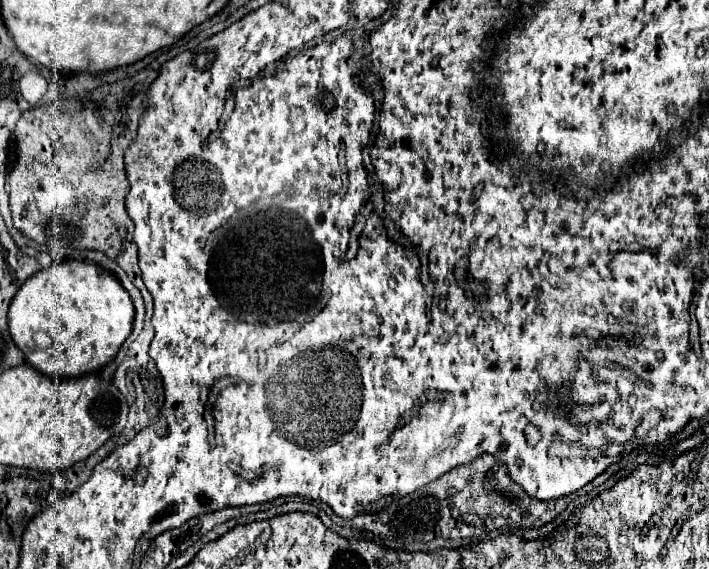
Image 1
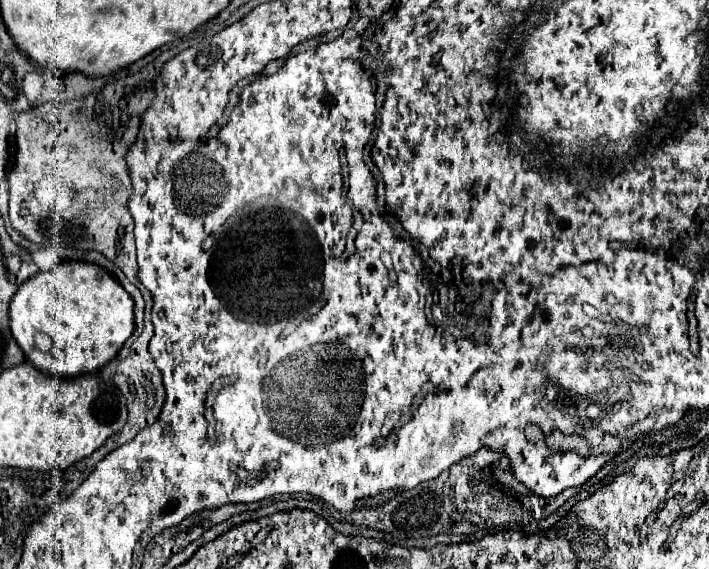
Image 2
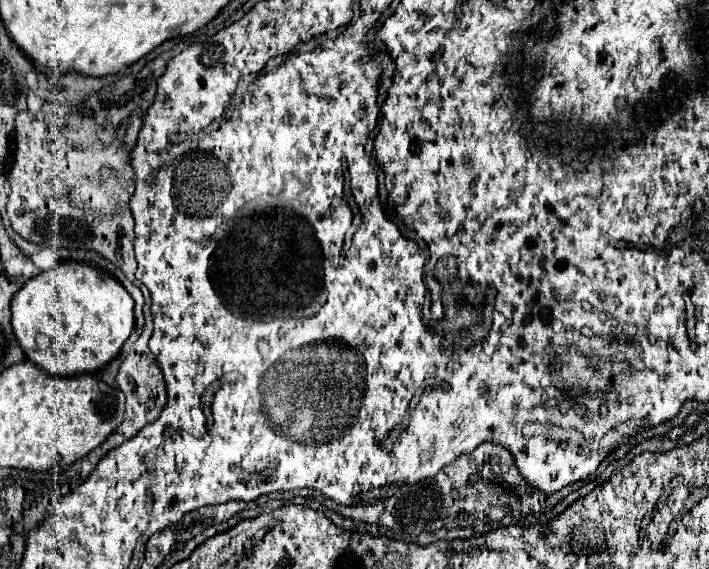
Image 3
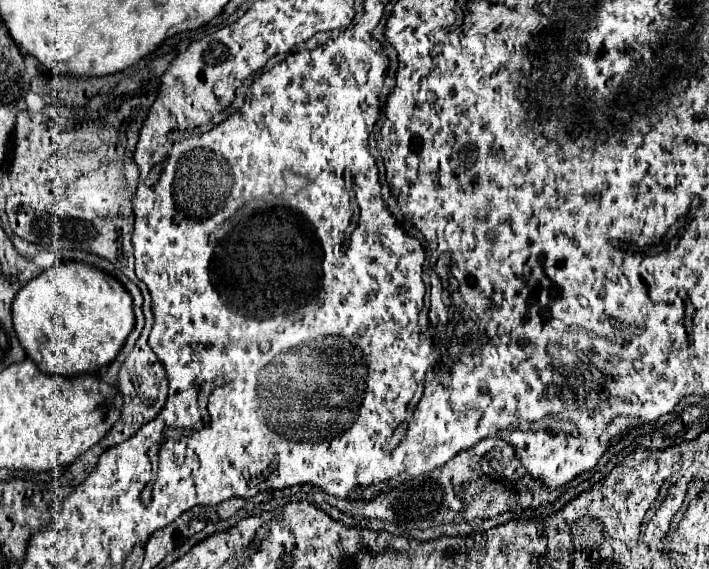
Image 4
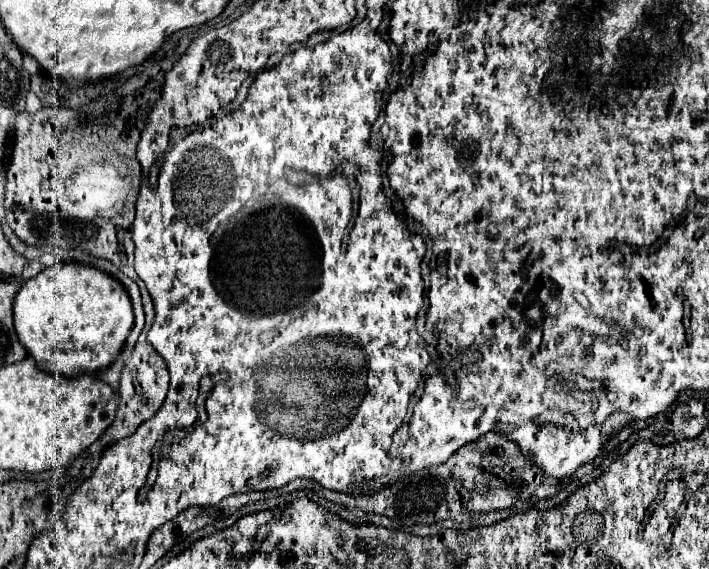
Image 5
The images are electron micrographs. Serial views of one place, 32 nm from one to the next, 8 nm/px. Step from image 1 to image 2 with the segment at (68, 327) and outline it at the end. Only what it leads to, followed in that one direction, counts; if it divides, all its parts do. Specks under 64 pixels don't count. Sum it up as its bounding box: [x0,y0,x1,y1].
[10,260,134,378]

